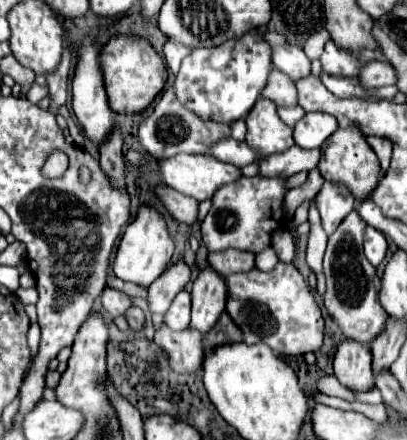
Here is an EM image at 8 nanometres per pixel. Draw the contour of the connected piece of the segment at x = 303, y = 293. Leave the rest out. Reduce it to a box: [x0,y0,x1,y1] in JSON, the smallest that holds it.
[227,263,325,355]

